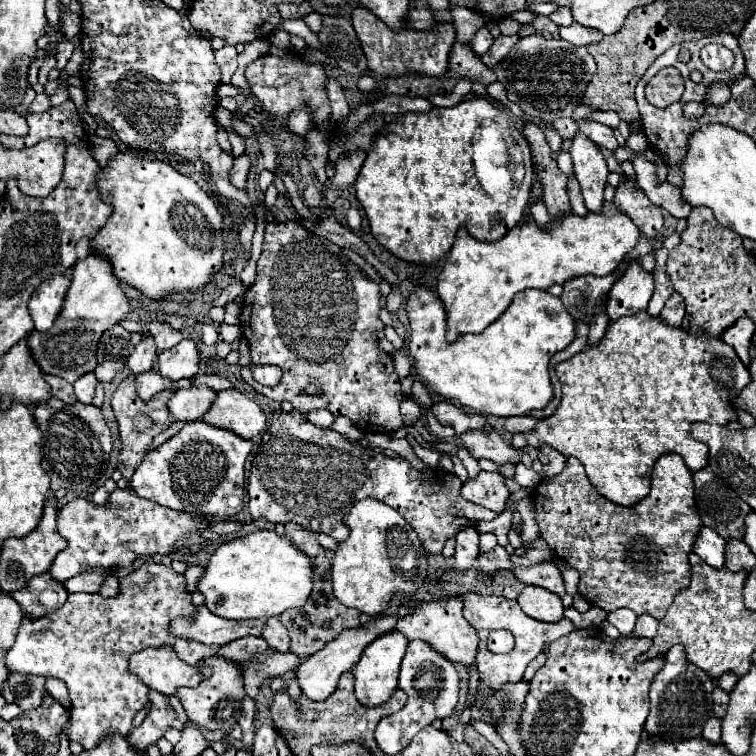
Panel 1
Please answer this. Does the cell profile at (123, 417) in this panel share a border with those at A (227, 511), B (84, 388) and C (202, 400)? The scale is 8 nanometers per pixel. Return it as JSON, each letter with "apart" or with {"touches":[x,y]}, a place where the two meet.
{"A":{"touches":[138,465]},"B":"apart","C":{"touches":[167,407]}}

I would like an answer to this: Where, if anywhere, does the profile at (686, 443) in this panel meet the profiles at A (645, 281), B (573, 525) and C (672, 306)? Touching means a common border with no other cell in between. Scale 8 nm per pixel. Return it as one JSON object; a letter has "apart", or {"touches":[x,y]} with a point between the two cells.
{"A":{"touches":[628,315]},"B":{"touches":[650,478]},"C":{"touches":[667,325]}}

